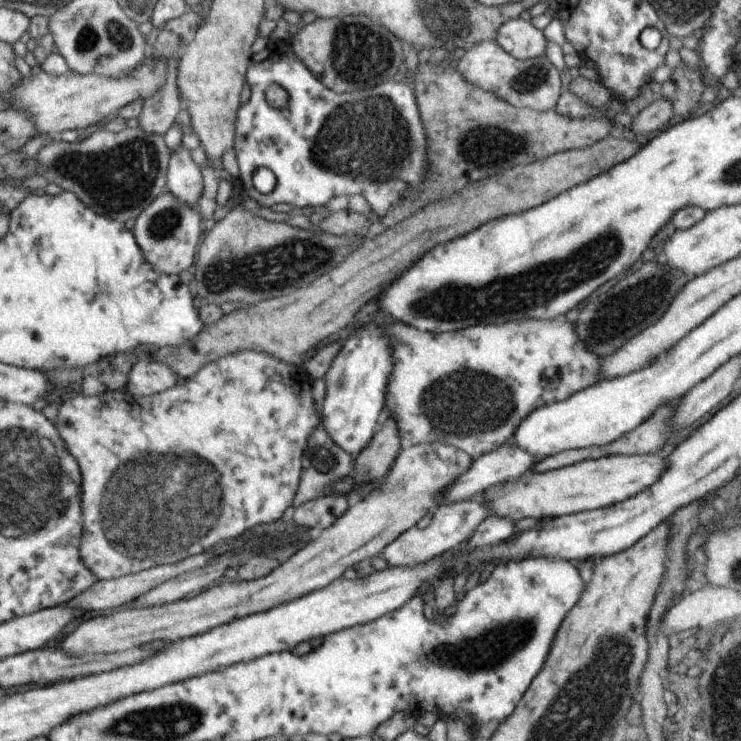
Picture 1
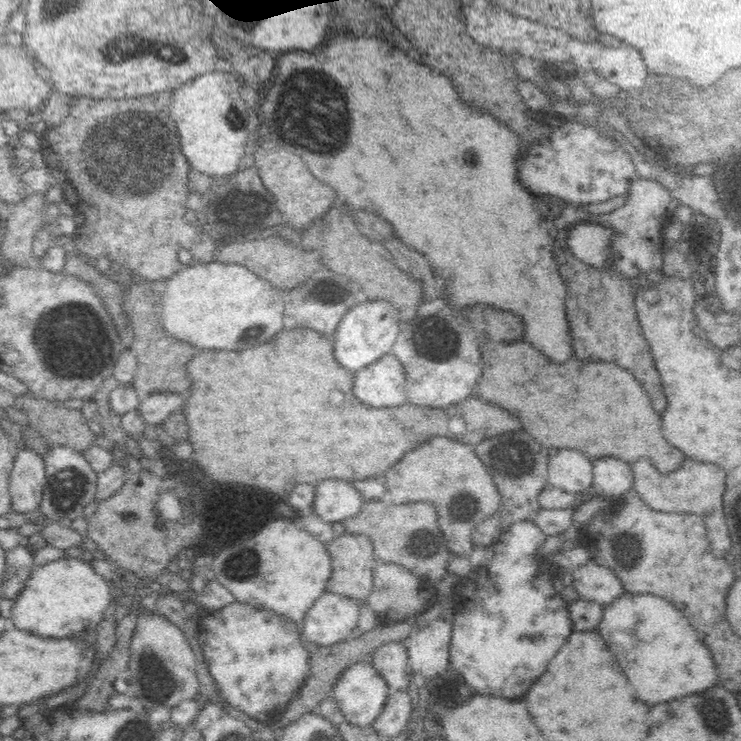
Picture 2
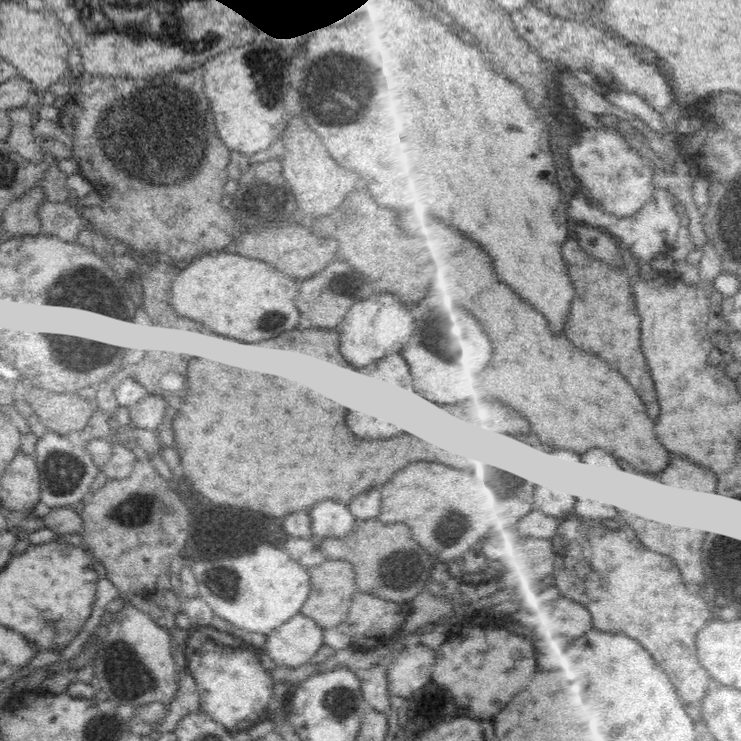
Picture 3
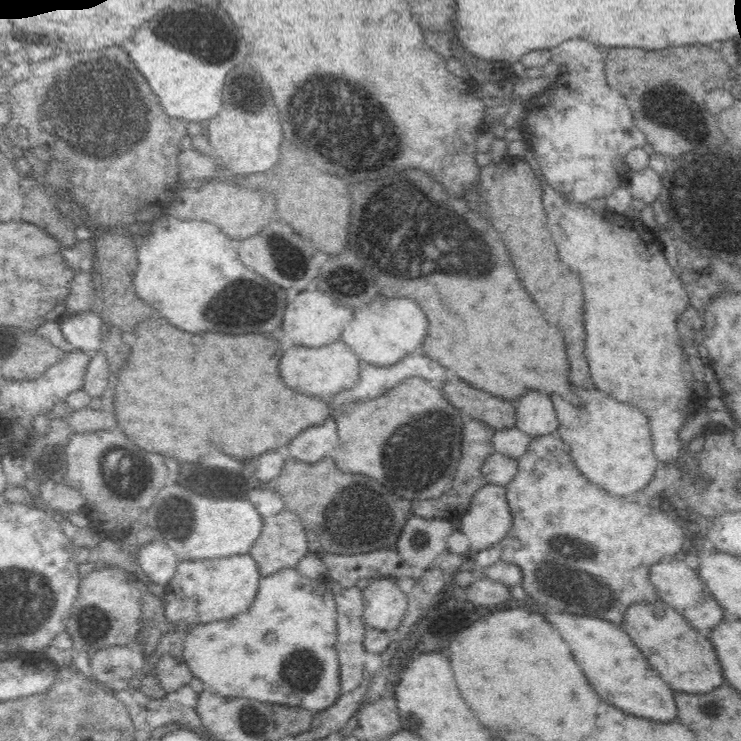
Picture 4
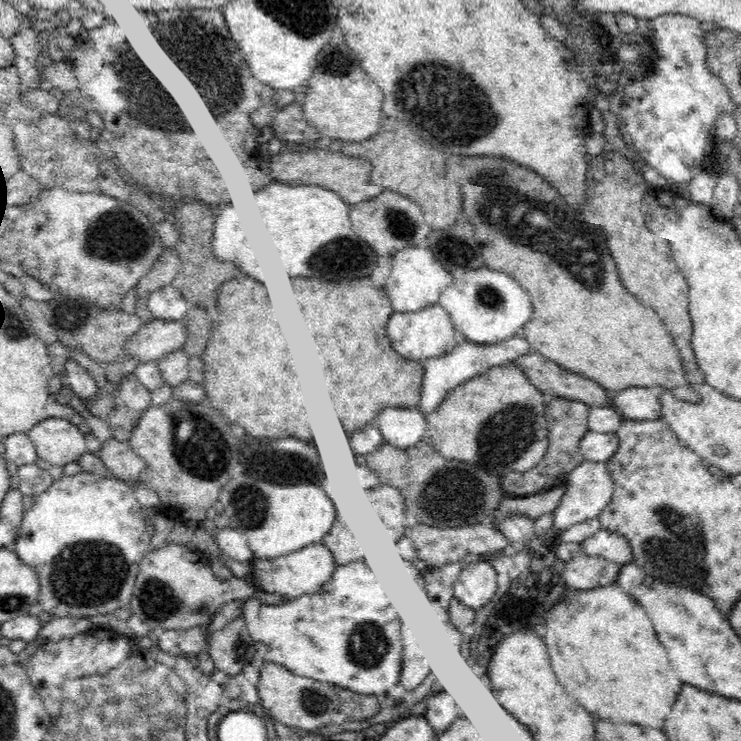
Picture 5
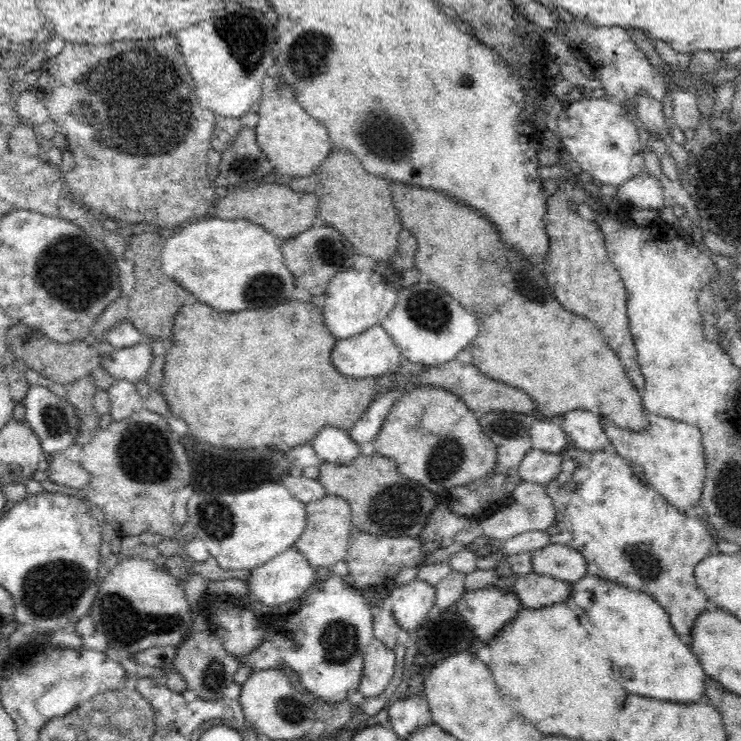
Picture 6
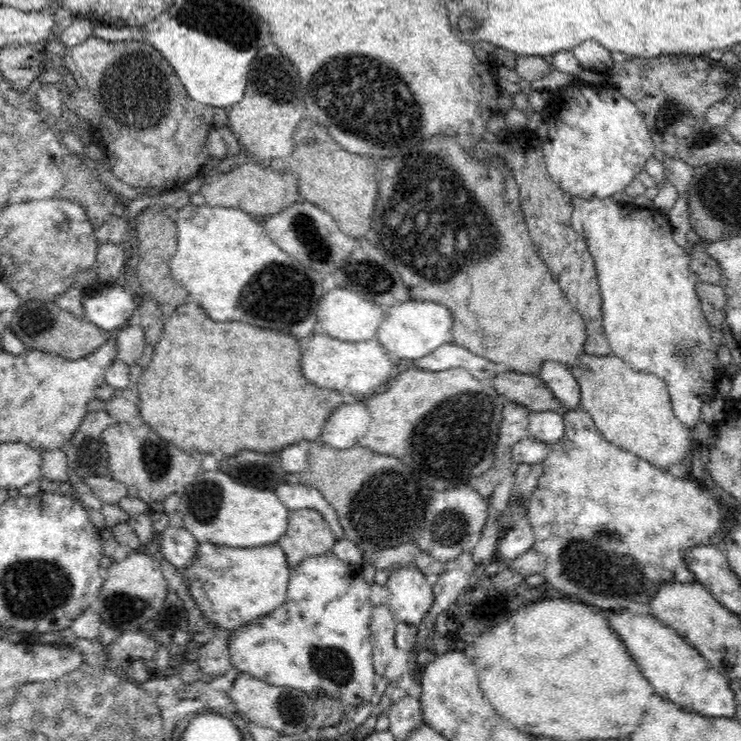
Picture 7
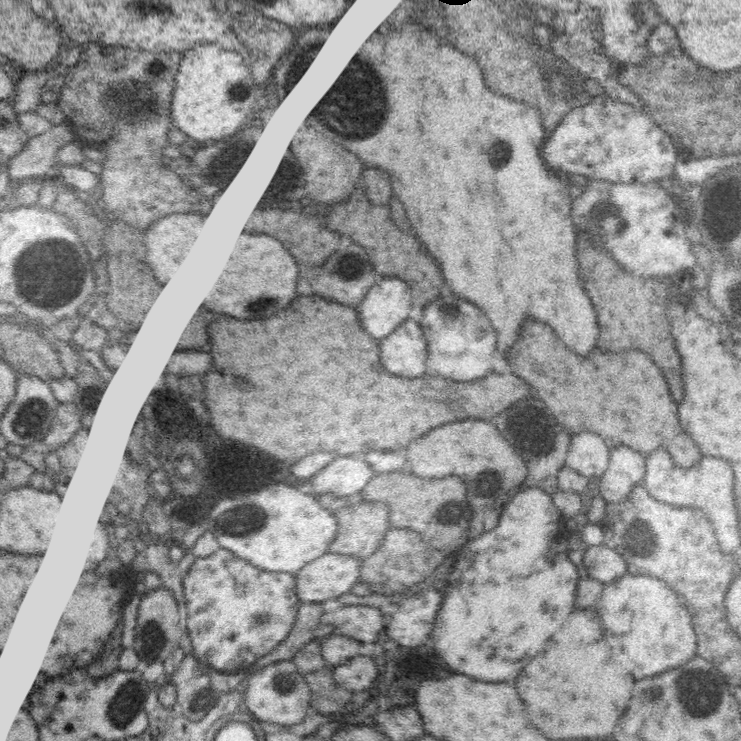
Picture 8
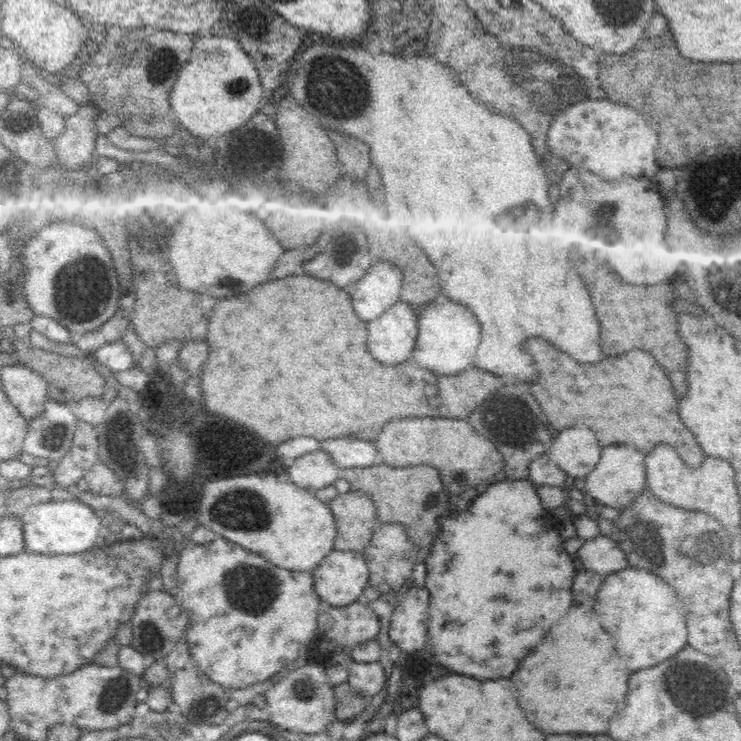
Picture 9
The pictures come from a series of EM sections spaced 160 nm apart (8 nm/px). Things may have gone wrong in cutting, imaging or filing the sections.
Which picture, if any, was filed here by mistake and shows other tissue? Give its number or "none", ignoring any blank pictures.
1

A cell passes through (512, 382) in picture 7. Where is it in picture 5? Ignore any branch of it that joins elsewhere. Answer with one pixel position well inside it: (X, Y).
(557, 384)

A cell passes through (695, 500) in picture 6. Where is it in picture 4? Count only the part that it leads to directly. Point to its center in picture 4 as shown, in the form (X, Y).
(612, 443)

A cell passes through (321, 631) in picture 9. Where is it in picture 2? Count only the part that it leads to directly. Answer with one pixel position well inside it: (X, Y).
(392, 660)

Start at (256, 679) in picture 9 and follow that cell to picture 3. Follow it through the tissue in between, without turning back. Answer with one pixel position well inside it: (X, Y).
(233, 687)

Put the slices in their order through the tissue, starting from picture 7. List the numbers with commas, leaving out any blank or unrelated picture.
7, 4, 5, 6, 3, 2, 8, 9

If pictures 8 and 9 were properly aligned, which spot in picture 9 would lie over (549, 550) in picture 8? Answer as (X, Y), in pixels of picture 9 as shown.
(534, 544)

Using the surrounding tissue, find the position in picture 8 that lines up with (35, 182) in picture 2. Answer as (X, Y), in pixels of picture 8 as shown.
(27, 128)

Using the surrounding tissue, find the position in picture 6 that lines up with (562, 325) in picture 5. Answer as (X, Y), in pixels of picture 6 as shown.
(499, 335)

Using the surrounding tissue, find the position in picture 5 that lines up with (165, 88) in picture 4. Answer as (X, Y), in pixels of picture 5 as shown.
(250, 54)

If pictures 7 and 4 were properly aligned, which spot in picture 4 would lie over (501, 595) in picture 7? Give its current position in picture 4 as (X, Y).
(475, 601)

